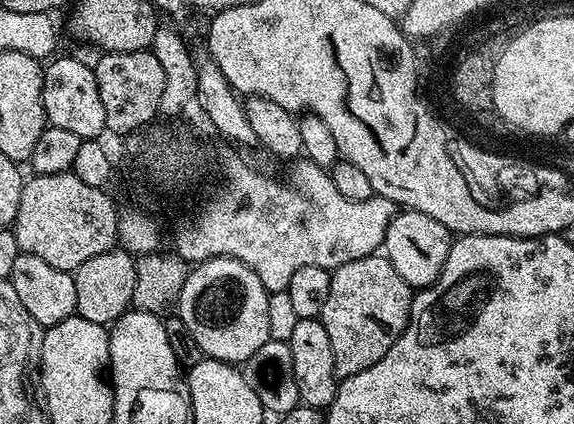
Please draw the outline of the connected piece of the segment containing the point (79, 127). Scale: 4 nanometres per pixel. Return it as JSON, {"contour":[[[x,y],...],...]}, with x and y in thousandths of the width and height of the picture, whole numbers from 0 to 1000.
{"contour":[[[113,125],[108,139],[94,137],[92,149],[77,160],[75,257],[78,278],[103,304],[118,304],[141,330],[167,330],[185,316],[179,276],[179,236],[172,231],[172,200],[166,200],[162,163],[127,139],[125,127]]]}

